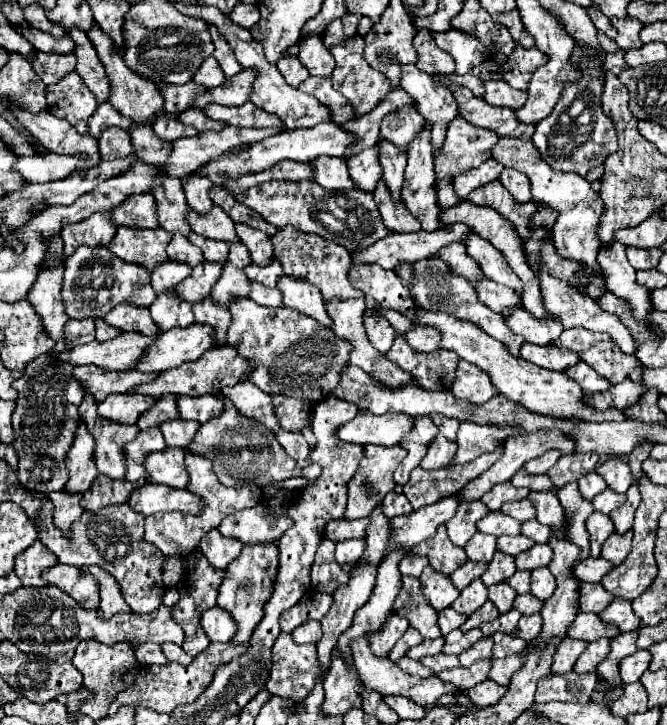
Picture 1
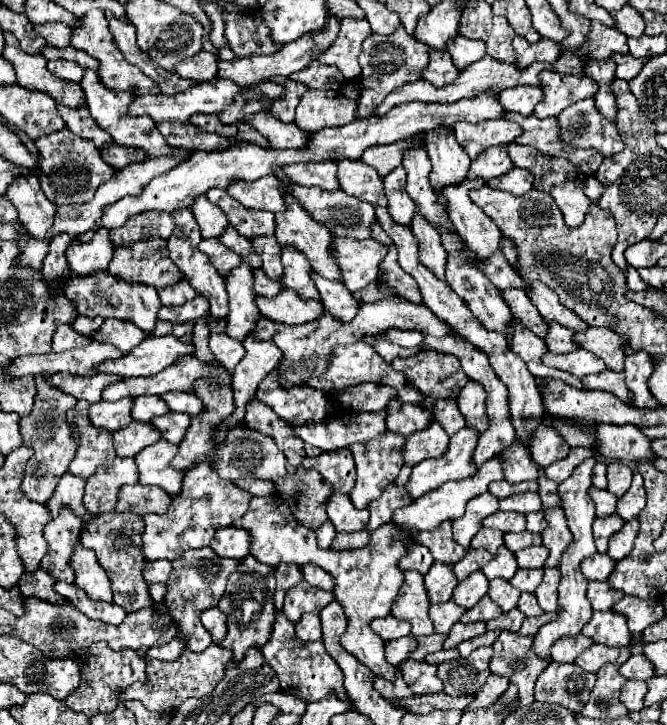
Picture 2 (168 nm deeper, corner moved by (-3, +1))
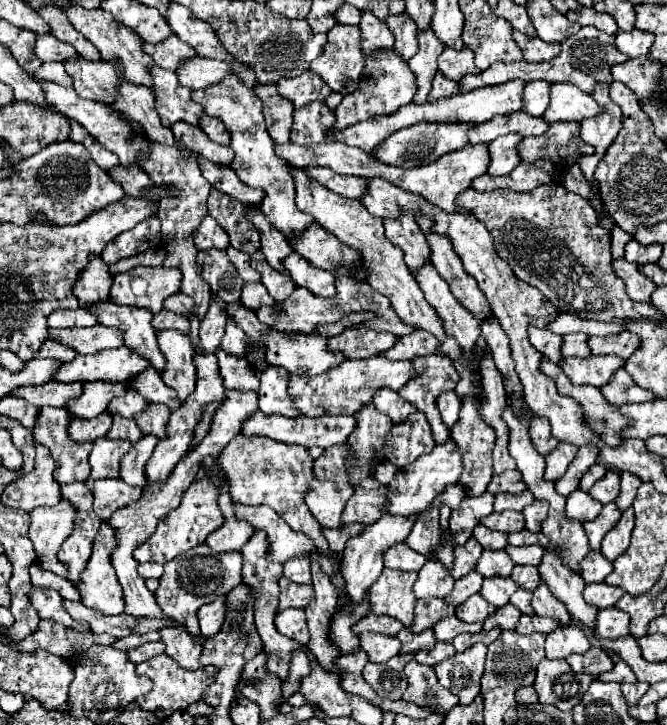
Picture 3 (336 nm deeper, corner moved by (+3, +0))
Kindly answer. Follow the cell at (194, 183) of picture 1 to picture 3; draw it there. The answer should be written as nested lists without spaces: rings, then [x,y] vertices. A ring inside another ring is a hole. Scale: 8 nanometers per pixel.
[[[206,215],[200,223],[200,229],[196,229],[196,249],[226,249],[228,247],[228,233],[216,225],[214,217]]]

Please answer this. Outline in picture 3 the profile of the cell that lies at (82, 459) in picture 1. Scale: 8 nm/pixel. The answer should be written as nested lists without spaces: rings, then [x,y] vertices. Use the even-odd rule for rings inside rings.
[[[62,497],[58,505],[34,509],[30,517],[32,523],[28,537],[34,543],[34,551],[42,561],[42,567],[56,575],[68,577],[68,569],[56,559],[56,553],[64,543],[64,539],[68,537],[68,533],[72,533],[76,509],[72,509],[72,505],[68,505],[68,501],[64,501]]]

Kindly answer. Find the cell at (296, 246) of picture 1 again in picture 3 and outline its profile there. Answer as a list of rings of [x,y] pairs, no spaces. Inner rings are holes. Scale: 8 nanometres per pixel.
[[[226,77],[220,85],[214,87],[206,87],[200,91],[192,91],[192,99],[196,103],[202,105],[204,113],[210,117],[220,119],[226,129],[230,131],[230,147],[234,149],[234,161],[232,161],[232,169],[236,171],[236,175],[252,187],[264,189],[266,197],[260,203],[260,211],[268,217],[268,221],[284,233],[284,237],[292,237],[294,233],[300,233],[300,229],[308,229],[312,221],[312,217],[308,217],[306,213],[300,213],[300,209],[296,209],[296,189],[294,189],[294,181],[292,181],[292,173],[288,173],[288,163],[282,161],[280,157],[276,157],[274,153],[274,141],[272,137],[268,137],[266,125],[264,125],[264,115],[262,115],[262,105],[260,99],[256,97],[256,93],[252,89],[248,89],[248,85],[244,85],[238,77]]]

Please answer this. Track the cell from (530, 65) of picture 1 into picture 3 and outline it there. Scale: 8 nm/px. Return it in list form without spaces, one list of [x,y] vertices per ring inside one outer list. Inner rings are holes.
[[[514,31],[512,37],[514,37],[516,45],[522,49],[524,61],[542,63],[542,61],[554,59],[560,53],[560,45],[558,43],[544,43],[538,37],[528,37],[528,35],[522,35],[518,31]]]

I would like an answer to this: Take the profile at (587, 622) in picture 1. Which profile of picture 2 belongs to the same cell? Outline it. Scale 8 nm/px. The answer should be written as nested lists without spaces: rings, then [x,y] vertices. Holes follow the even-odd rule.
[[[612,610],[608,612],[594,612],[592,620],[582,628],[582,634],[590,636],[598,644],[606,646],[628,646],[630,644],[630,630],[626,626],[626,618]]]

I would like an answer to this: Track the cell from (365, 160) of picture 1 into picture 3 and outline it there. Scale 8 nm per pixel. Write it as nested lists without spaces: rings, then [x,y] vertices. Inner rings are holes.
[[[422,121],[420,125],[404,127],[400,131],[392,133],[392,137],[382,141],[380,147],[376,147],[372,151],[372,155],[376,155],[378,161],[384,161],[386,165],[400,165],[402,169],[428,165],[428,163],[440,159],[444,153],[452,153],[452,151],[468,145],[466,133],[468,133],[470,127],[472,125],[462,123],[462,121],[460,123],[428,123],[428,121]]]

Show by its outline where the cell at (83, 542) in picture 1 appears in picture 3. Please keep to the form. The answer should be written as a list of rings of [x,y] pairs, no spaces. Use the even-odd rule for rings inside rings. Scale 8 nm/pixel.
[[[102,523],[92,545],[92,557],[82,571],[78,591],[82,603],[104,615],[120,615],[124,611],[124,593],[112,567],[112,549],[116,547],[116,529]]]

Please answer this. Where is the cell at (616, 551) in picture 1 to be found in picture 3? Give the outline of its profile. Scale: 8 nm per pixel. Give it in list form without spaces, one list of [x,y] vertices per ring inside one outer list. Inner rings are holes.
[[[632,507],[626,509],[620,517],[620,523],[604,537],[602,541],[602,555],[610,561],[614,561],[616,557],[620,557],[628,545],[630,545],[630,533],[634,529],[634,511]]]

